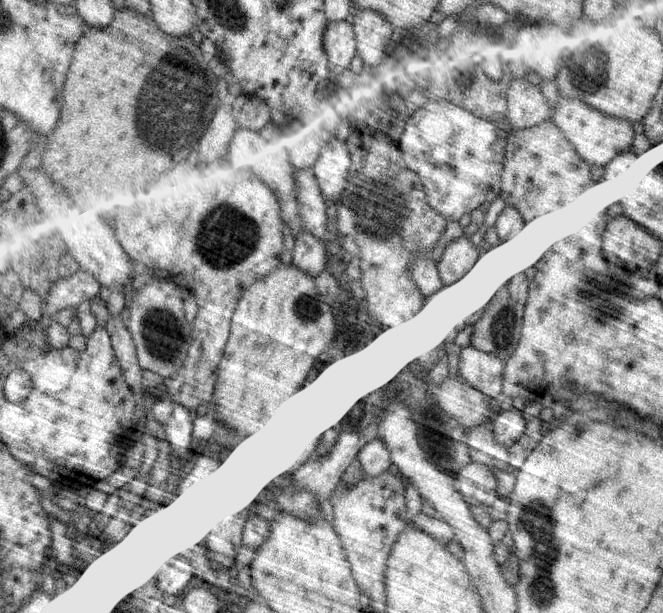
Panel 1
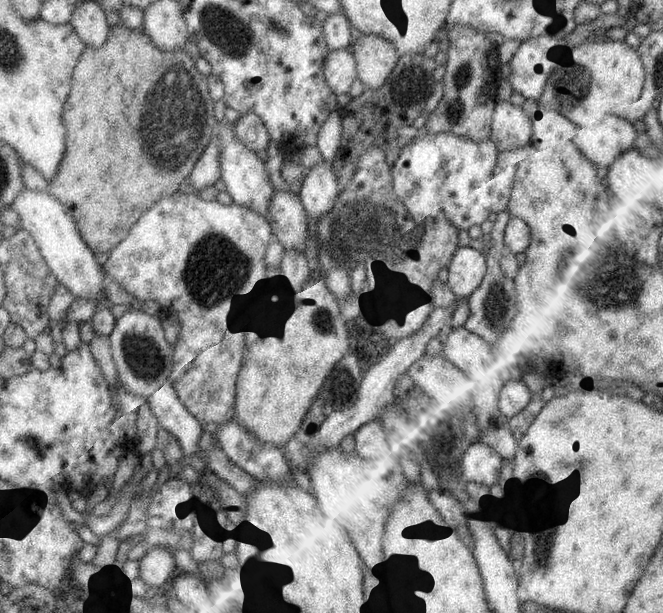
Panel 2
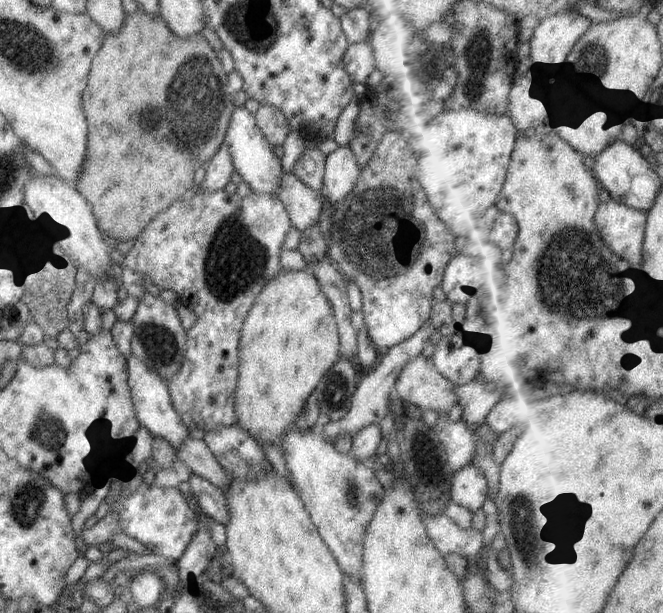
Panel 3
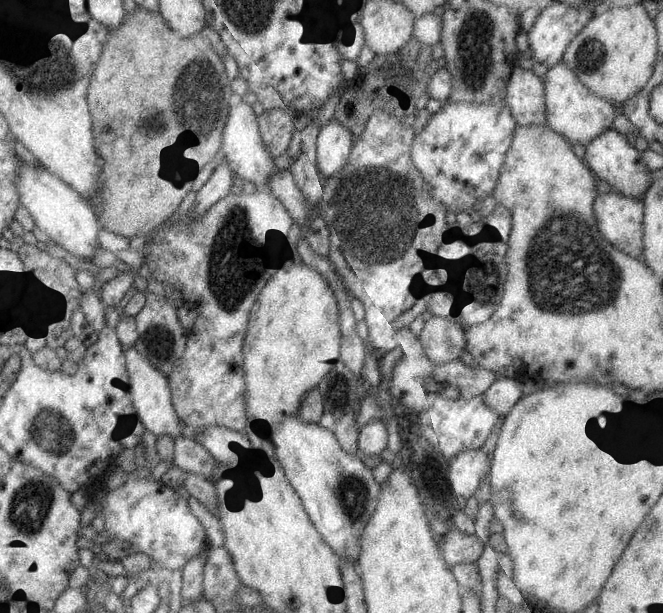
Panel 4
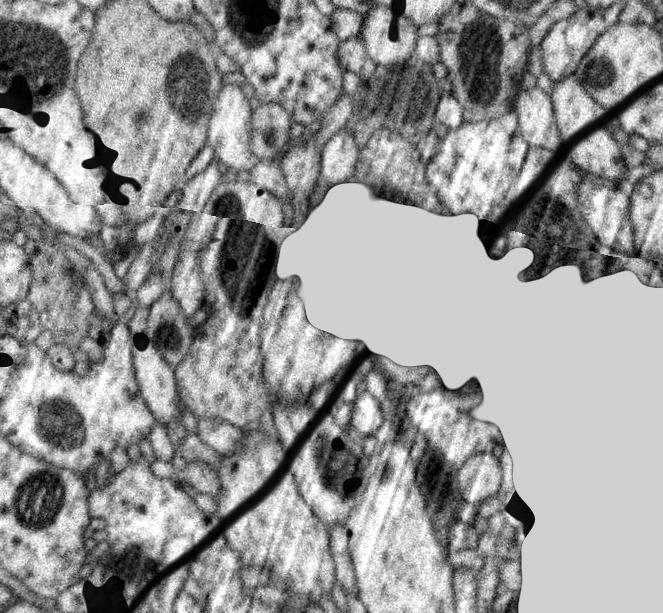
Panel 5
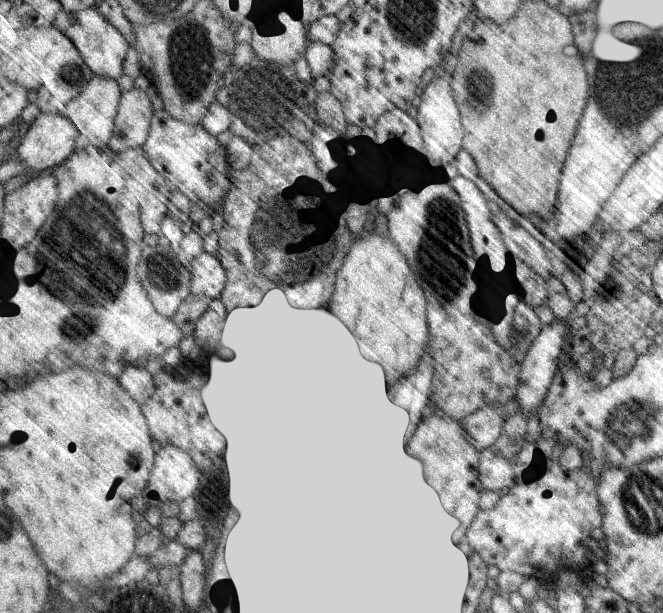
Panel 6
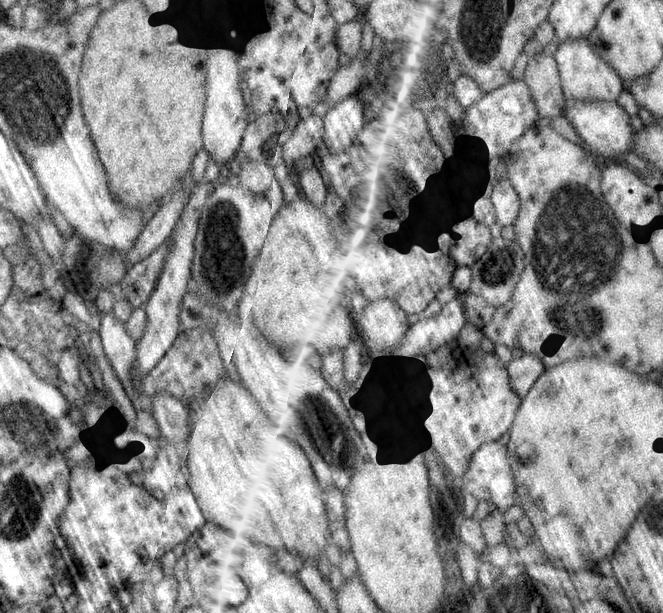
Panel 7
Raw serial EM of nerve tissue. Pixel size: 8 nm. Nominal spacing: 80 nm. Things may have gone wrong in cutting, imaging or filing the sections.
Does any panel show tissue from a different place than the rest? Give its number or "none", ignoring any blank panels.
none

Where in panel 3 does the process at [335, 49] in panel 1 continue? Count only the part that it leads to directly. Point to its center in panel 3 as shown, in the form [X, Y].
[358, 60]

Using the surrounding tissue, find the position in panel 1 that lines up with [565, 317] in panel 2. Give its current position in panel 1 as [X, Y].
[566, 343]

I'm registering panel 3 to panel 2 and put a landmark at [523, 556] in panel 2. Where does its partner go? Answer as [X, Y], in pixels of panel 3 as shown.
[507, 576]

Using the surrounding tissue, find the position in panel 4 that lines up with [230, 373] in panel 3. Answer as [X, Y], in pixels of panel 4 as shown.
[234, 377]

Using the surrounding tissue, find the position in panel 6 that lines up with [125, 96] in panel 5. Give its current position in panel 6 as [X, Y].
[539, 107]

